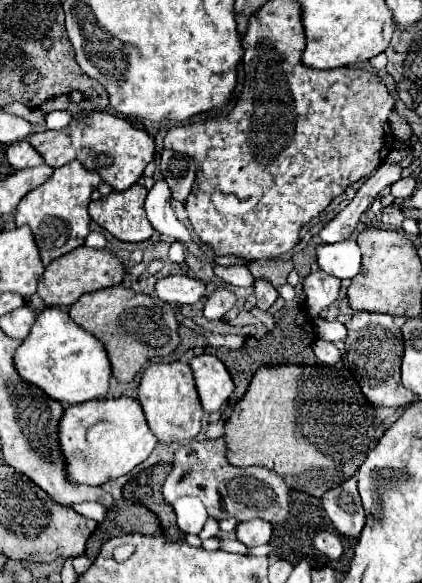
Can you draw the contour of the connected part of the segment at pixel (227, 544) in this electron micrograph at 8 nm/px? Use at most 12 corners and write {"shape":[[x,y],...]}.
{"shape":[[219,538],[221,548],[229,552],[247,554],[245,548],[239,540],[231,538]]}

